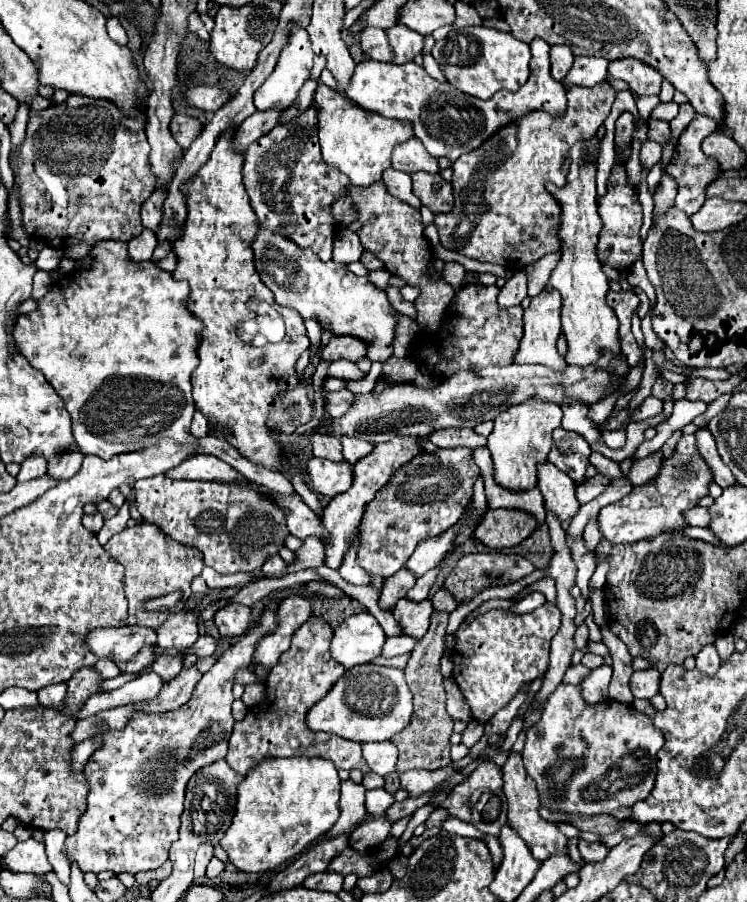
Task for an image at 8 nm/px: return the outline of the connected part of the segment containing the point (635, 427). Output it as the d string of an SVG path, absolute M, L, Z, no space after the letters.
M657 414L655 418L647 418L647 420L641 420L641 422L631 422L626 428L626 445L621 449L611 449L604 442L601 437L599 442L591 445L592 451L600 452L609 460L621 464L625 458L633 458L635 450L639 448L639 444L643 442L643 432L649 428L649 426L657 426L661 422L665 422L669 416L667 414Z

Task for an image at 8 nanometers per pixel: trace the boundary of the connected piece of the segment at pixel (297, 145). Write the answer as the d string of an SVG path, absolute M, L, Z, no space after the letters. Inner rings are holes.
M311 104L291 122L279 124L275 130L255 140L245 152L243 184L263 228L293 240L301 248L313 250L327 262L331 260L337 234L331 206L343 196L341 192L347 192L351 182L337 168L323 162L317 128L317 110L315 104Z

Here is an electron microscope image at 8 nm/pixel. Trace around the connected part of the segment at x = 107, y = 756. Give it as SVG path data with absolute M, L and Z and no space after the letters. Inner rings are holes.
M271 602L255 626L217 658L215 666L203 674L191 700L185 706L167 714L137 714L123 730L109 730L101 734L105 744L91 756L85 766L85 776L91 790L87 796L87 810L83 820L79 820L77 832L67 836L63 848L69 862L75 862L81 872L97 874L101 870L111 870L115 874L137 874L141 870L155 870L169 858L169 848L177 840L181 826L179 816L183 812L185 786L199 768L225 758L229 736L235 724L231 716L231 704L235 700L231 692L235 684L235 672L251 666L255 644L277 628L277 608L279 604Z

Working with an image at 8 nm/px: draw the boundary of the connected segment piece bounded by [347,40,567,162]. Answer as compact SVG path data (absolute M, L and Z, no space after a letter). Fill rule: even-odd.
M543 40L531 42L531 74L529 80L515 94L507 94L501 90L489 100L479 100L455 90L451 84L441 84L431 78L423 66L415 62L407 62L403 66L395 66L391 62L371 62L371 58L359 62L355 66L355 74L351 78L351 86L347 90L349 98L375 114L391 120L405 120L413 126L415 136L423 142L427 152L433 158L449 158L455 162L459 156L477 150L487 138L491 138L499 128L531 114L535 110L545 110L555 118L561 118L567 110L567 96L561 82L555 82L549 74L549 44Z

